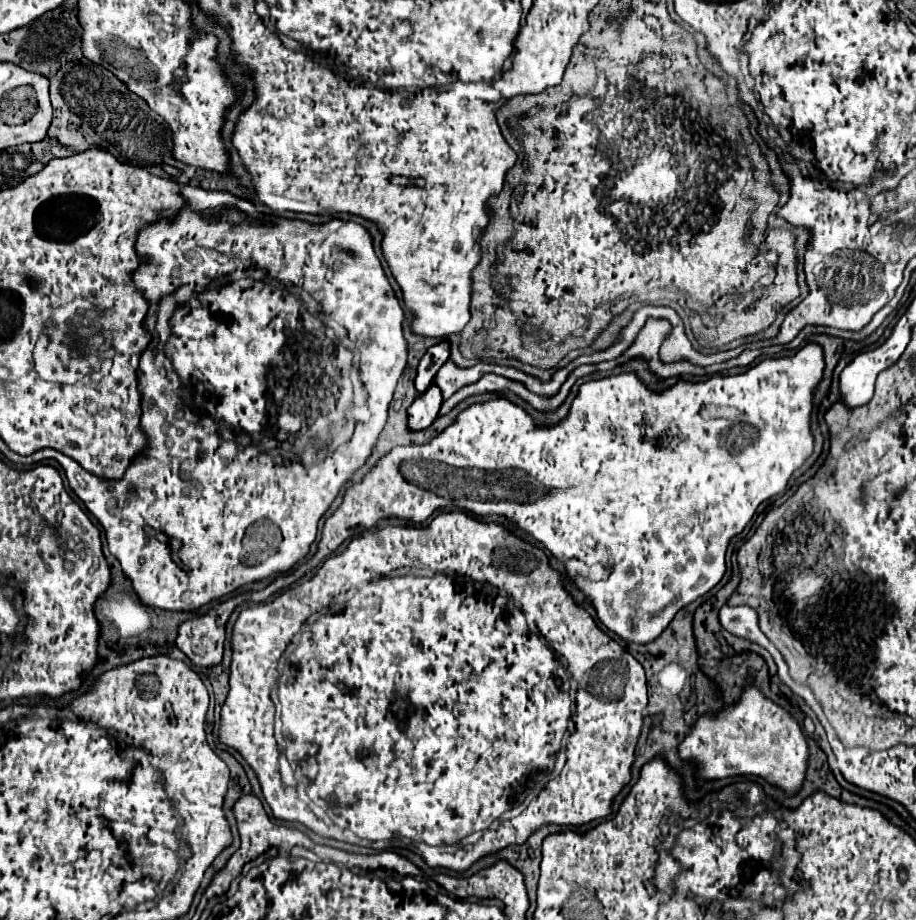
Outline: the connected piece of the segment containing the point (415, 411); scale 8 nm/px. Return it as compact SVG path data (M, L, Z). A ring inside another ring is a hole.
M432 384L420 398L414 400L414 406L410 406L410 426L414 426L414 430L428 428L438 416L440 406L442 406L442 392L436 384Z

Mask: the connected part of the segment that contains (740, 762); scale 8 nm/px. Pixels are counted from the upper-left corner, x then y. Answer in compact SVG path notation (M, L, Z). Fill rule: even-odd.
M746 686L740 702L716 716L704 716L680 744L680 758L698 762L702 780L734 774L754 774L794 794L804 780L808 746L798 722L778 704L768 700L754 686Z

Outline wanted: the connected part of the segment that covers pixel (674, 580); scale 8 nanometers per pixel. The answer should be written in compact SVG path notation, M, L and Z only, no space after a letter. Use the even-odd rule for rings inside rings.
M808 342L806 346L802 346L793 356L790 358L782 358L782 360L762 360L758 362L756 366L752 366L748 372L744 374L736 374L736 376L712 376L704 382L688 382L688 380L678 380L674 386L662 390L662 392L652 392L650 388L646 388L646 384L638 378L636 372L626 372L621 374L616 374L616 376L608 376L608 378L600 378L600 380L590 380L590 382L584 382L578 390L578 396L574 398L574 402L570 404L570 412L564 420L556 422L556 424L550 424L550 426L540 426L530 414L526 414L524 408L516 406L514 402L510 402L506 396L498 396L494 400L488 400L488 402L480 402L480 404L472 404L468 406L466 410L462 410L458 414L458 418L444 430L440 432L438 436L432 438L432 442L428 444L422 444L422 446L396 446L394 450L390 450L390 454L386 454L380 464L360 482L360 484L352 484L348 486L346 494L344 494L344 500L342 504L338 506L338 510L326 518L326 524L324 524L324 532L322 532L322 540L318 544L318 552L312 556L312 560L308 560L301 565L299 565L296 570L287 574L278 575L277 578L274 578L274 582L260 590L260 592L246 592L246 594L240 594L236 598L230 598L218 606L214 606L206 616L202 618L194 618L194 620L188 620L180 626L178 630L178 638L176 638L176 646L190 658L192 664L196 666L202 666L202 668L208 668L208 666L216 666L222 662L222 656L224 656L224 640L226 640L226 622L230 618L230 614L234 612L234 608L243 603L244 601L252 602L264 602L266 598L270 598L274 592L278 592L280 589L285 589L295 584L296 581L300 580L306 572L314 570L318 564L322 564L332 552L336 552L336 548L348 540L348 530L352 528L360 528L360 530L370 530L374 526L378 526L382 520L388 520L388 518L402 518L402 520L408 520L408 522L414 522L414 524L422 524L426 522L438 508L460 508L460 510L466 510L470 514L476 514L476 516L496 516L496 518L504 518L508 522L512 522L518 530L530 534L534 540L538 540L540 544L546 546L546 550L560 562L564 562L564 566L568 566L570 562L580 562L580 566L584 566L586 570L586 576L582 576L582 572L574 572L574 578L566 578L570 584L574 584L584 596L586 596L586 602L596 610L598 618L602 620L602 624L612 630L614 634L618 634L624 642L634 642L634 644L648 644L652 640L656 640L666 628L668 624L672 622L672 618L676 616L678 610L682 610L685 606L694 602L699 597L708 594L724 576L726 572L726 560L724 560L724 552L730 544L730 540L740 534L746 524L748 524L748 514L750 518L754 516L752 512L756 512L756 508L776 496L776 494L782 494L786 490L786 484L790 480L790 476L794 474L794 470L798 470L812 454L814 454L814 436L812 436L812 408L814 408L814 390L816 386L822 382L824 378L824 368L826 364L824 363L823 350L820 344L812 346L814 342ZM646 436L656 436L658 440L664 440L666 444L662 448L656 448L656 444L652 440L646 440ZM402 466L410 468L414 466L414 470L422 470L422 478L424 478L424 470L426 470L426 486L432 486L432 490L428 488L422 488L410 480L404 478L402 474ZM544 486L544 492L534 496L534 490Z

